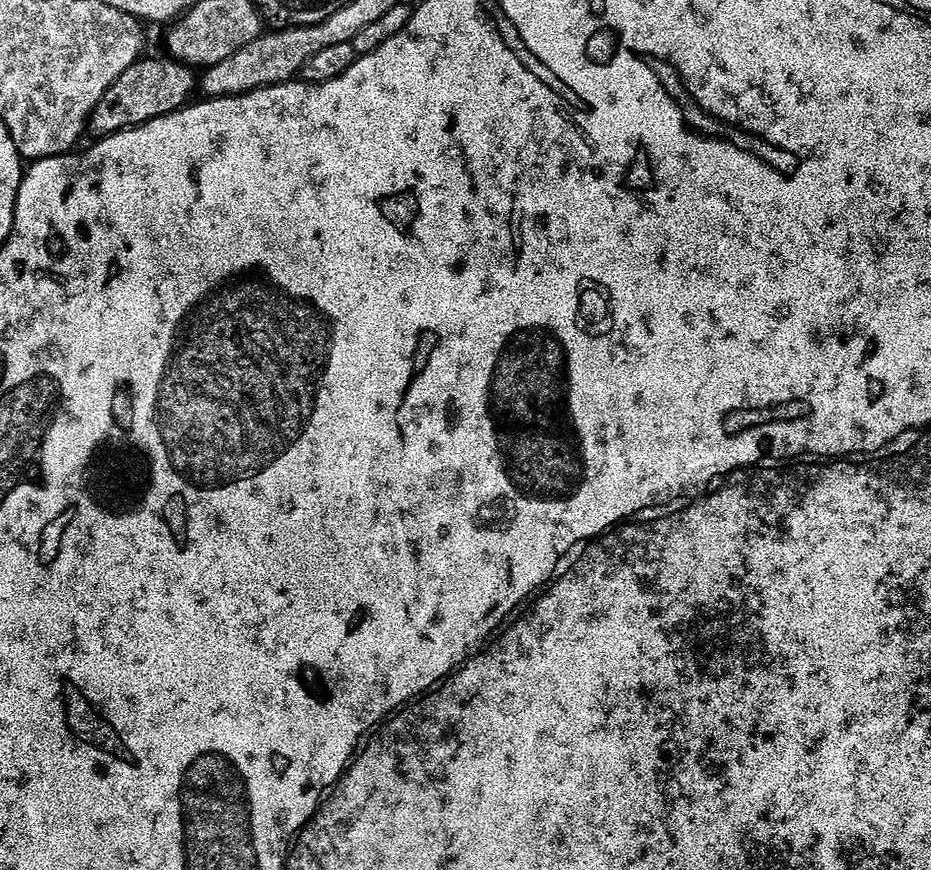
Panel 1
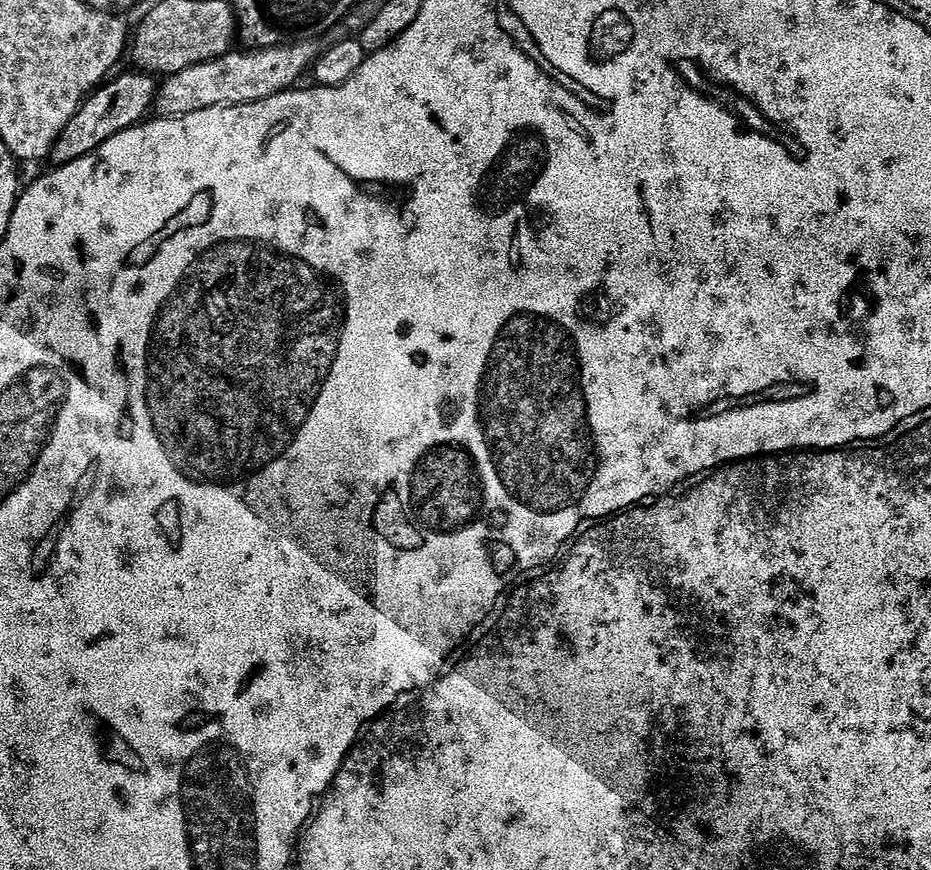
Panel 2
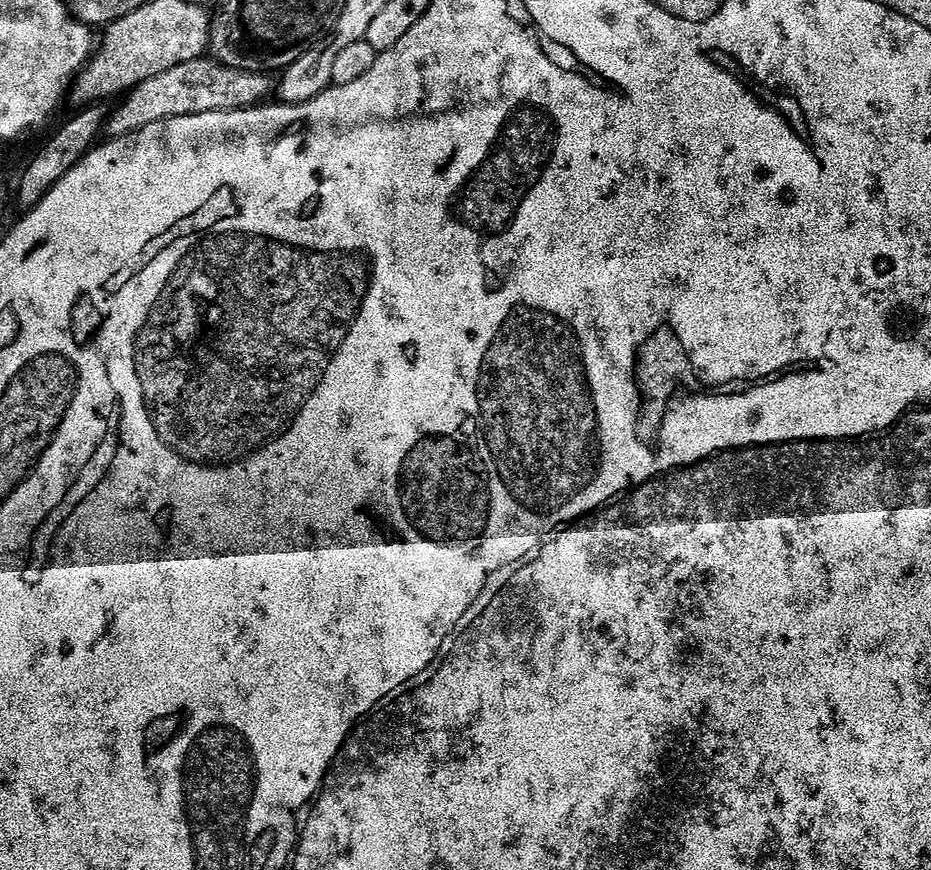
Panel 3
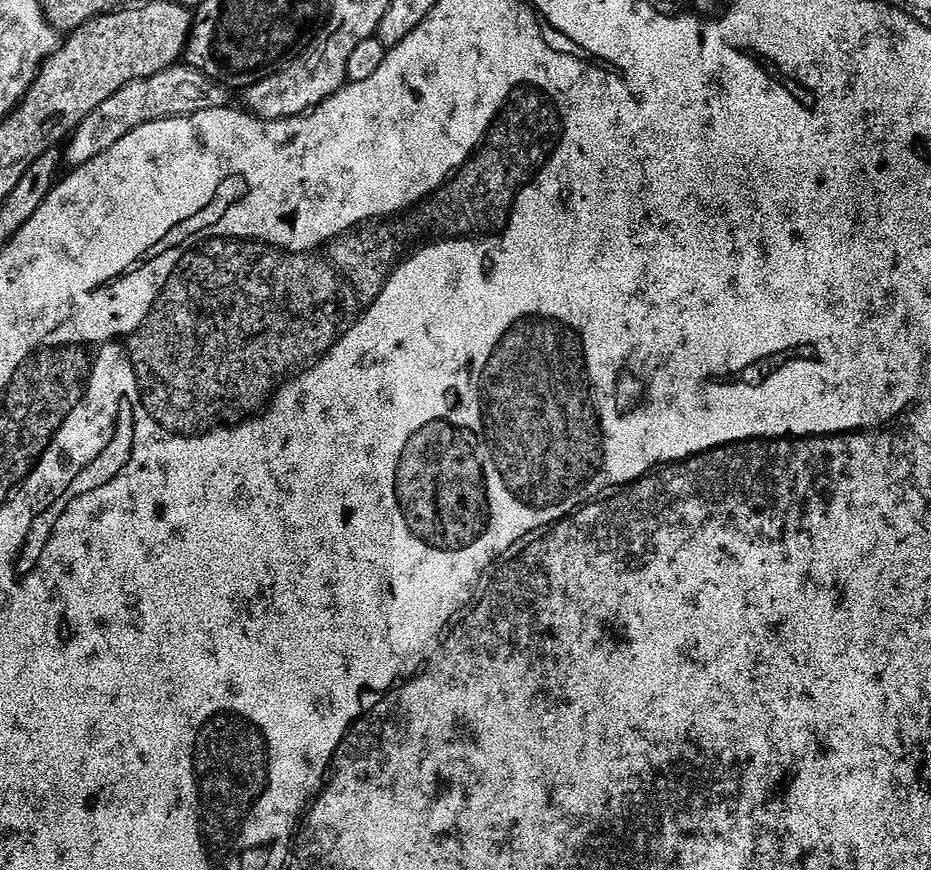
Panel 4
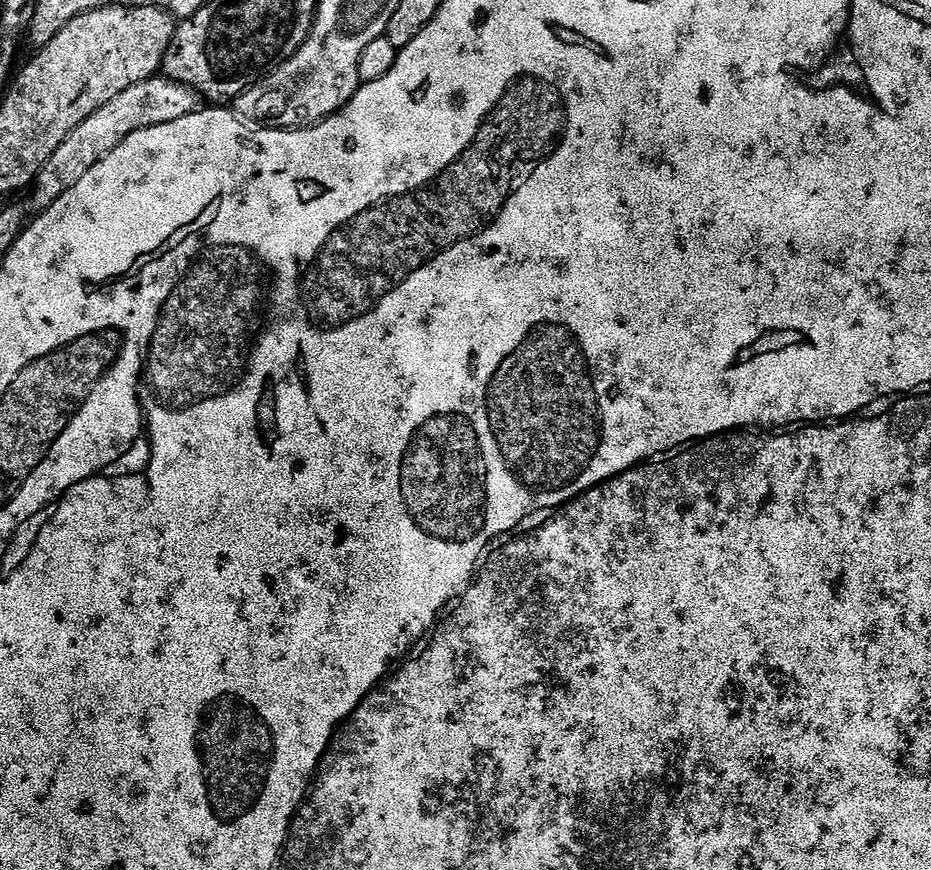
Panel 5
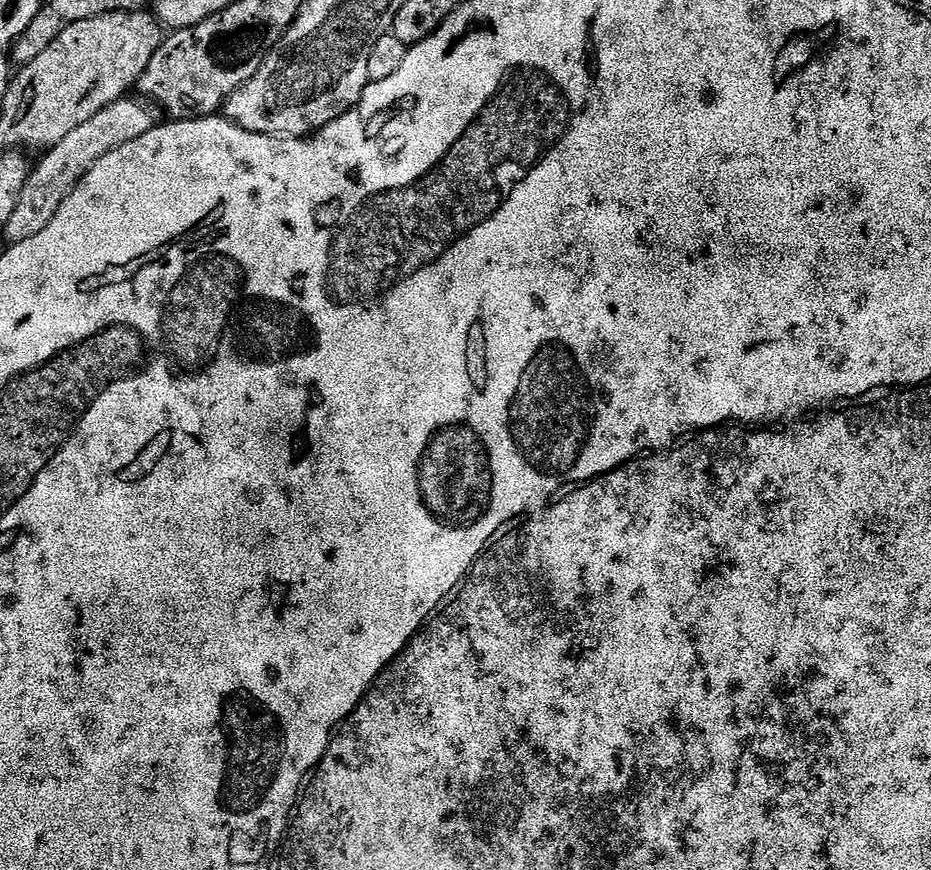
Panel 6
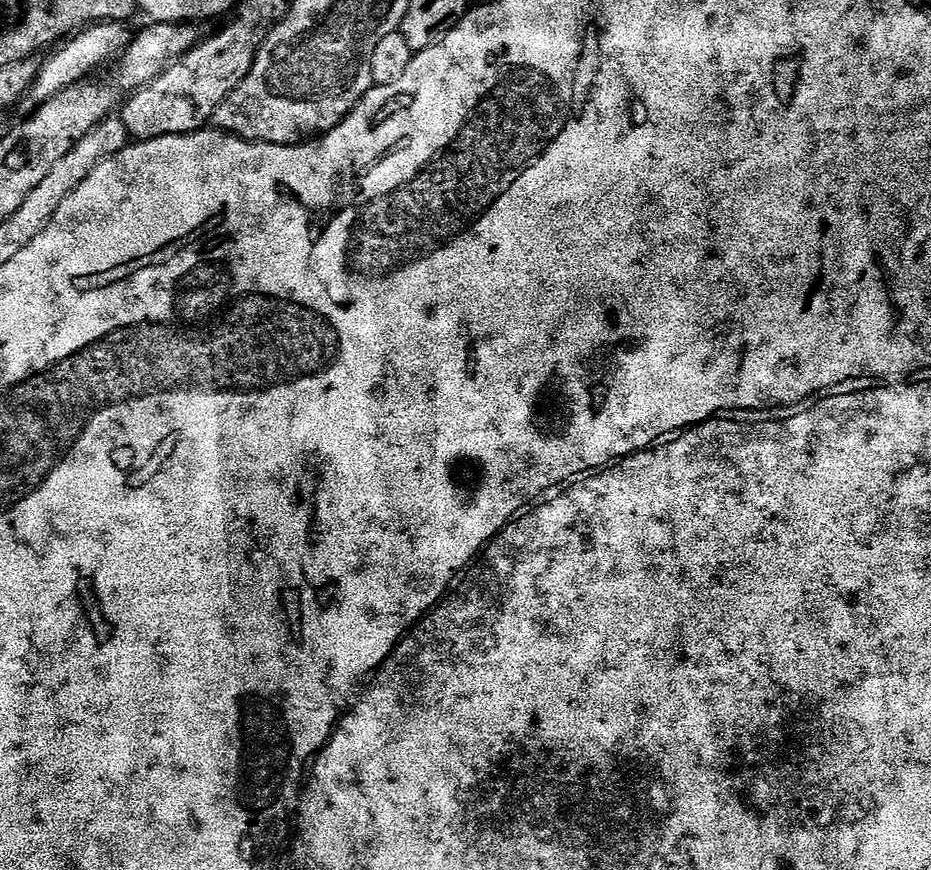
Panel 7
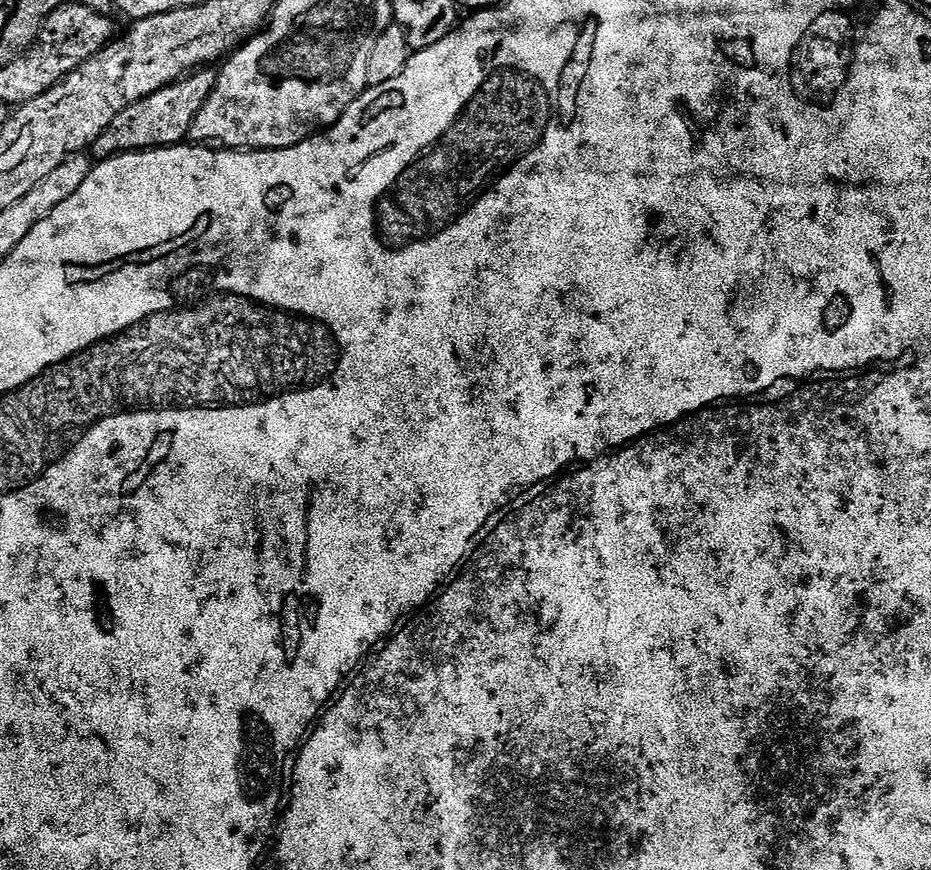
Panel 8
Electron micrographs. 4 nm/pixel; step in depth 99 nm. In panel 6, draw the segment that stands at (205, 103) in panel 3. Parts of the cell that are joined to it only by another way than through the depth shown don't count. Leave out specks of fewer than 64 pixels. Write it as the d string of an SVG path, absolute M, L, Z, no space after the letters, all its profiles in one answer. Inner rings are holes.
M125 98L106 106L106 110L98 110L94 118L82 122L58 146L49 148L39 157L40 165L33 167L28 174L28 181L20 197L16 199L14 214L10 214L10 222L2 229L2 236L8 239L9 245L26 242L26 238L34 238L41 230L46 230L50 218L58 214L62 202L76 188L76 183L84 177L106 154L118 150L118 146L126 146L126 142L134 142L134 138L142 138L158 123L158 112L143 99Z

